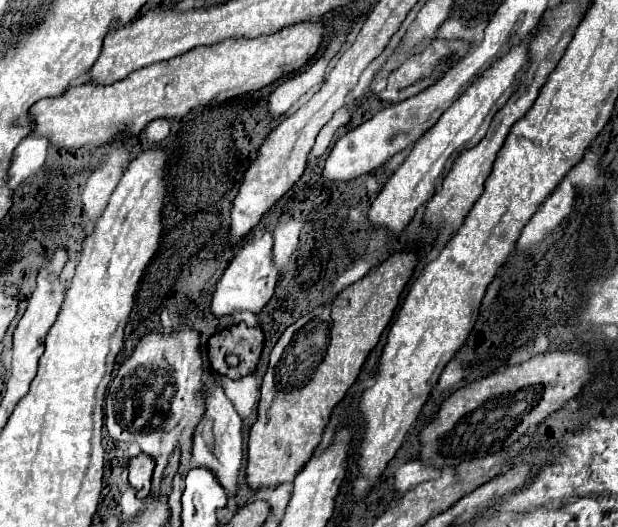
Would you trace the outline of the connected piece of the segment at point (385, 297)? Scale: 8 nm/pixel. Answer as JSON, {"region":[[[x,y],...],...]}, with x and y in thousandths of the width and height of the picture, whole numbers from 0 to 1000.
{"region":[[[639,480],[600,522],[555,548],[536,575],[506,586],[458,628],[435,674],[416,795],[403,814],[396,913],[409,932],[474,913],[503,871],[536,776],[574,727],[591,677],[633,609],[672,499],[668,480]]]}

